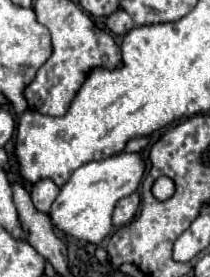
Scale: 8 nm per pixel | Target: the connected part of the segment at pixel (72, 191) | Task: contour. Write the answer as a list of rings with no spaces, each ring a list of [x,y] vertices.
[[[120,153],[102,161],[92,161],[78,167],[60,189],[60,195],[50,207],[50,221],[60,231],[98,245],[112,231],[114,205],[134,193],[144,175],[144,161],[138,153]]]

